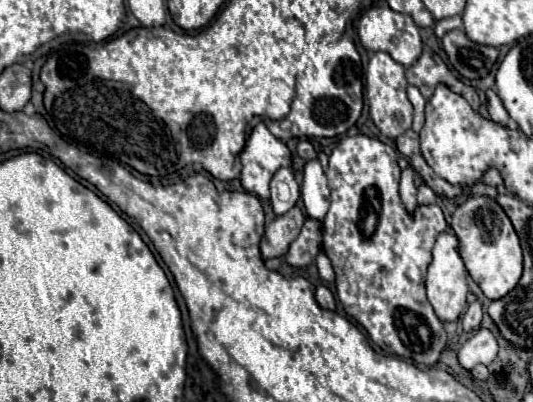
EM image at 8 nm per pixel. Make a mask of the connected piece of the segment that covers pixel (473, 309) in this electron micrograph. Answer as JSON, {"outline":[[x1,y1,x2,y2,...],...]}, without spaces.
{"outline":[[478,301,470,303,466,313,462,315,460,323,462,323,464,333,474,333,476,329,480,329,480,325,482,325,482,305]]}

